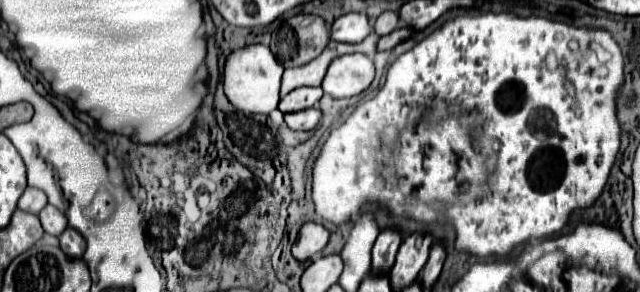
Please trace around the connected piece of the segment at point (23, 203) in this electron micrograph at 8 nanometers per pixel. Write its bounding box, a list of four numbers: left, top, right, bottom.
[18,187,48,213]

